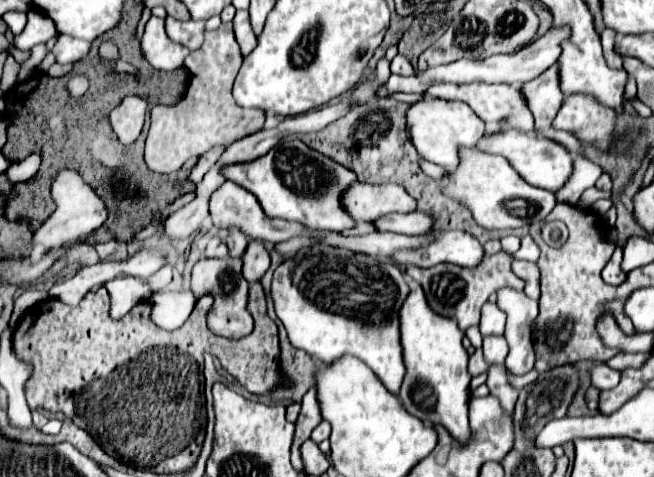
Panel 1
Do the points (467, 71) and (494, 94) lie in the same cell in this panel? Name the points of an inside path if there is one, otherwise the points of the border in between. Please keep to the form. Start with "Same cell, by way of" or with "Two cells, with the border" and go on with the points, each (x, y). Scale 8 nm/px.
Two cells, with the border (425, 95), (427, 88), (435, 82), (466, 84), (485, 81), (491, 84), (513, 84), (513, 86), (519, 88)

